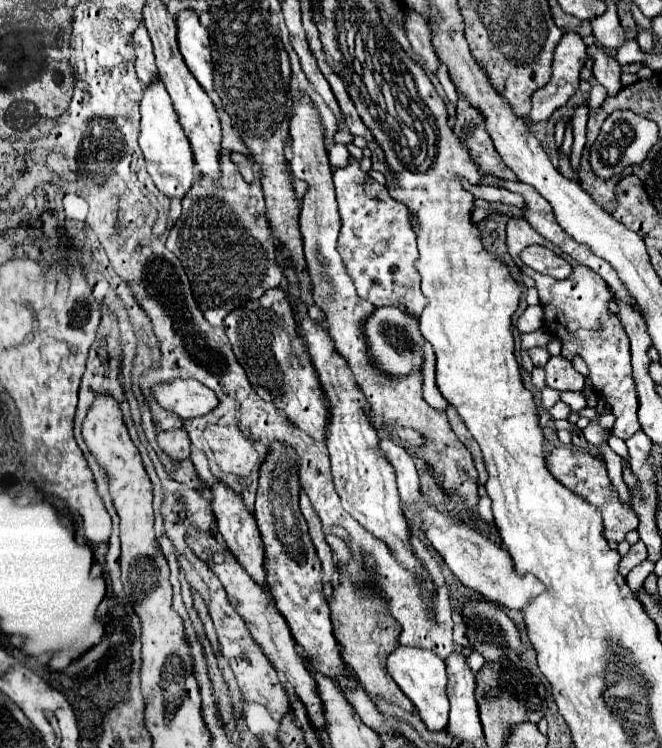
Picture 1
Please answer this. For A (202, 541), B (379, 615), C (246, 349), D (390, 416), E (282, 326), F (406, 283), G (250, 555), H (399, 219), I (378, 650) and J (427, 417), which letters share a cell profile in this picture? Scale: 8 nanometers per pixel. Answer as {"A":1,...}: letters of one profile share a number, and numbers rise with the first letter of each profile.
{"A":1,"B":2,"C":3,"D":4,"E":3,"F":5,"G":6,"H":5,"I":2,"J":4}

